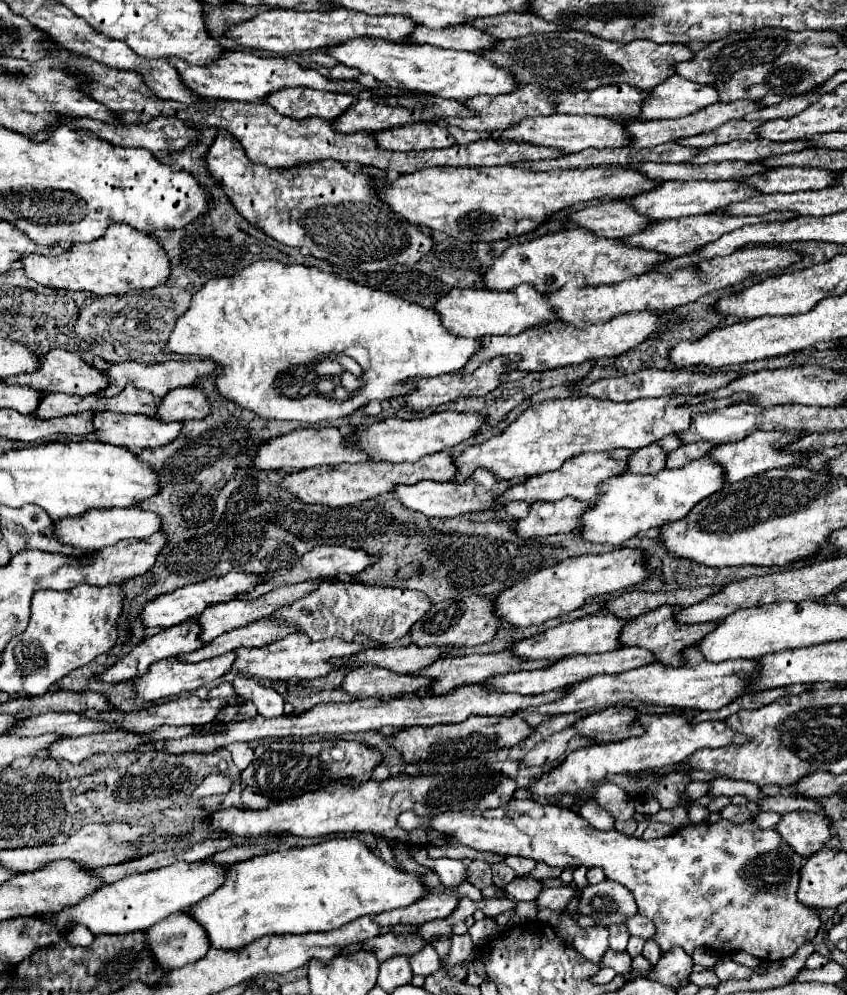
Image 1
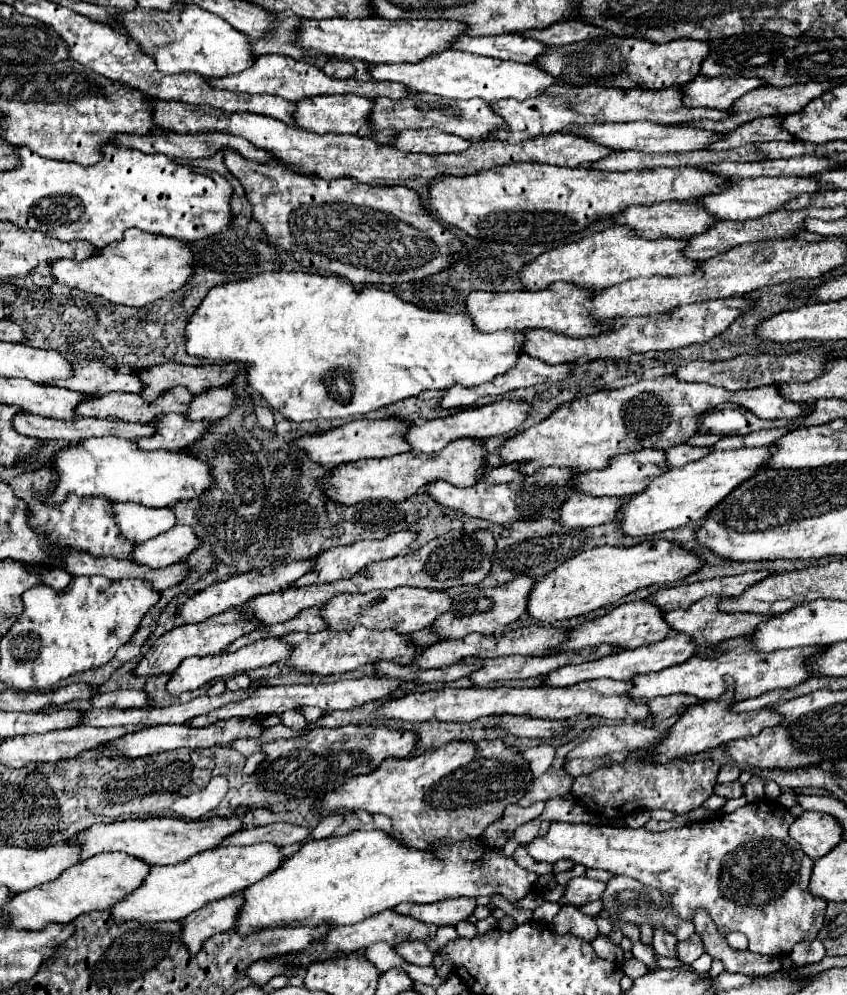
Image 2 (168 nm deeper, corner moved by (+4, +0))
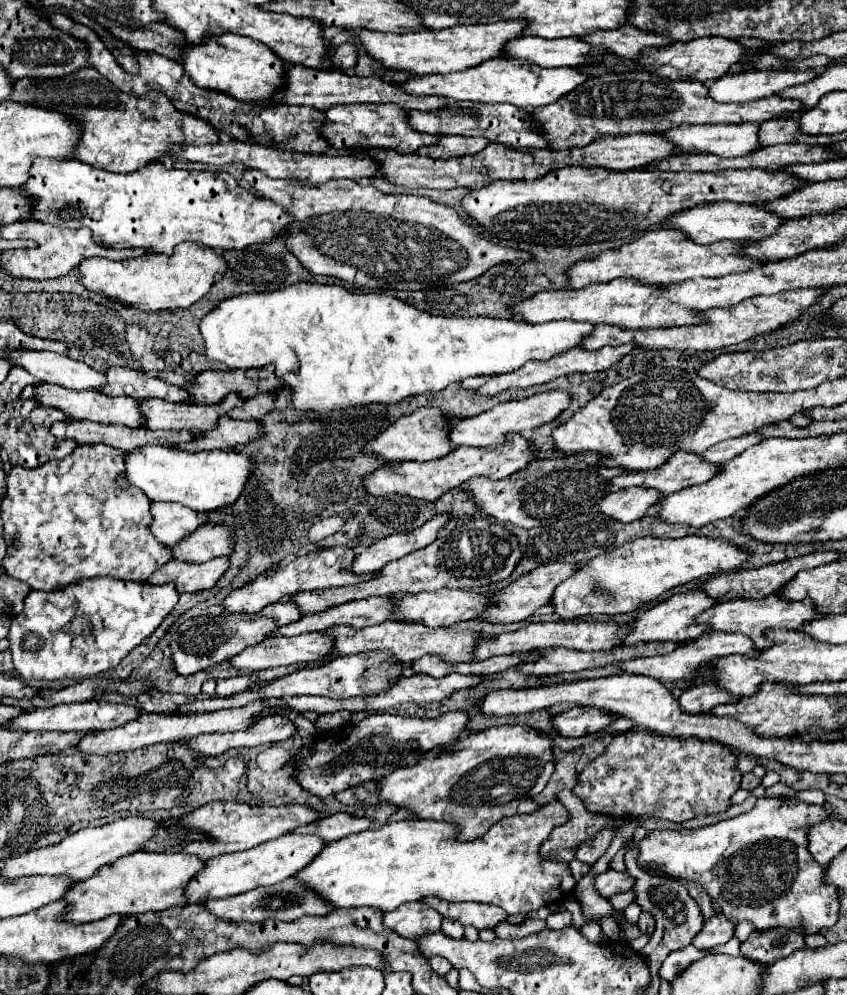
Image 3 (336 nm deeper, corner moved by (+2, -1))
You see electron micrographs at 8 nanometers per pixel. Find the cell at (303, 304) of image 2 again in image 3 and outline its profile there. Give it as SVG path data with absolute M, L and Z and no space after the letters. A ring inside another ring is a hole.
M297 282L271 292L231 296L201 320L201 336L209 360L225 362L229 368L239 368L233 364L251 364L243 368L275 364L275 376L289 388L293 406L317 414L331 414L351 406L395 404L407 396L439 392L465 378L509 374L529 360L547 360L575 348L591 330L591 324L571 320L525 324L517 320L493 320L487 316L433 316L389 294L355 294L337 284L311 282Z

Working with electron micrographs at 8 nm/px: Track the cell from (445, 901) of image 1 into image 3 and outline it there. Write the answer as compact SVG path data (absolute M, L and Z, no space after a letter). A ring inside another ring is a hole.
M427 898L423 902L429 904L431 908L435 908L443 918L457 920L463 926L473 926L477 930L495 928L499 922L503 922L507 918L505 910L501 910L499 906L491 906L491 904L479 904L479 902L453 904L453 902L445 902L439 898Z

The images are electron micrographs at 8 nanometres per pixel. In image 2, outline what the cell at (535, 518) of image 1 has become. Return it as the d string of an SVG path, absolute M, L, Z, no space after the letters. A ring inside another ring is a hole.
M575 493L561 507L561 523L569 527L593 527L601 523L611 523L621 511L623 497L593 497Z

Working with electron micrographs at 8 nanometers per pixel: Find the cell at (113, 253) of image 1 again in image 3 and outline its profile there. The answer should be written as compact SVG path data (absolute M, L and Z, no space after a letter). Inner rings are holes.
M183 242L175 246L171 256L145 252L139 258L127 260L107 260L107 258L87 258L77 266L79 282L101 296L113 298L121 304L133 306L137 310L175 310L189 308L201 296L205 296L213 284L215 274L223 274L227 268L223 256L207 246L195 242Z

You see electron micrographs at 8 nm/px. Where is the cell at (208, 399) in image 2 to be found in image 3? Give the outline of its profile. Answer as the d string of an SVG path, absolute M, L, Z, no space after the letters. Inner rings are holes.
M257 394L253 398L247 398L243 402L243 406L231 410L231 414L227 414L227 416L237 418L237 420L259 420L271 408L273 408L273 396L271 394Z

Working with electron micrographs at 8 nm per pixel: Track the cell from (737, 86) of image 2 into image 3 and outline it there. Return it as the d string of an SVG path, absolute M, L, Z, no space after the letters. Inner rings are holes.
M763 70L763 72L743 72L733 74L727 72L723 78L717 78L709 86L711 98L715 102L749 102L757 98L773 96L775 92L803 84L819 76L823 70L807 70L807 72L775 72L775 70Z

